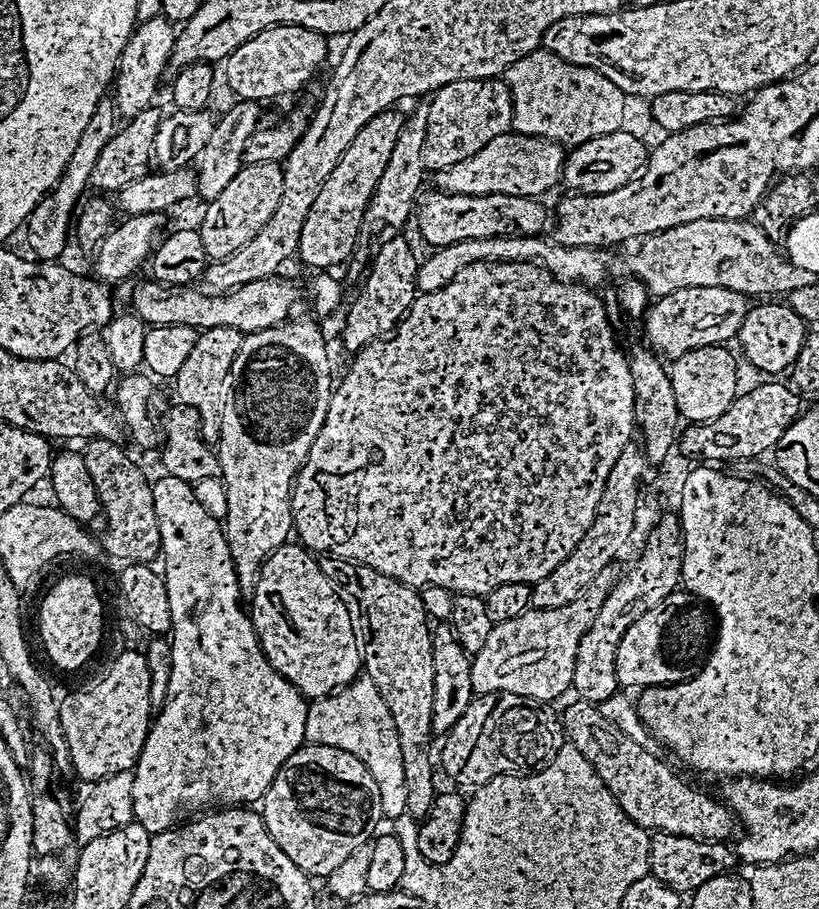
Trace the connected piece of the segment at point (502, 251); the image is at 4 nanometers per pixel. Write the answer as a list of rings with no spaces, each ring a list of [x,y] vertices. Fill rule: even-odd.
[[[494,236],[482,239],[464,239],[462,242],[454,242],[450,246],[442,246],[429,251],[429,256],[419,261],[416,269],[416,287],[421,293],[442,290],[451,280],[455,280],[458,270],[476,261],[495,260],[501,263],[517,262],[539,262],[553,277],[564,283],[581,283],[585,286],[597,286],[608,276],[608,260],[604,257],[605,253],[598,248],[592,247],[562,247],[555,241],[546,239],[542,236]]]

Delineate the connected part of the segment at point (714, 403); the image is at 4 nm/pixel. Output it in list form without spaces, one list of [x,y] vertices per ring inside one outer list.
[[[715,344],[698,350],[690,350],[686,354],[675,357],[670,364],[670,375],[674,386],[674,398],[678,398],[678,410],[681,417],[688,422],[703,422],[718,418],[718,414],[726,414],[726,410],[736,401],[736,360],[728,353],[727,347]]]

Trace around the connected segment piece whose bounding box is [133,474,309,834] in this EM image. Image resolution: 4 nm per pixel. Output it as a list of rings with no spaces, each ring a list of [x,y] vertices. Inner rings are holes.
[[[167,474],[161,475],[161,477],[160,481],[155,481],[152,484],[152,493],[154,494],[154,514],[158,514],[162,561],[164,560],[162,575],[166,582],[166,594],[170,594],[172,669],[169,674],[168,698],[151,721],[148,737],[144,740],[144,748],[136,759],[133,778],[134,820],[135,823],[143,826],[149,834],[165,832],[167,828],[175,828],[178,821],[189,814],[200,814],[205,810],[219,810],[225,806],[252,806],[255,805],[255,800],[256,803],[263,801],[266,790],[274,782],[274,778],[286,762],[286,758],[290,758],[290,754],[294,754],[299,750],[300,745],[305,743],[304,731],[306,730],[306,714],[309,705],[309,701],[301,692],[289,680],[282,678],[282,674],[278,674],[278,670],[274,670],[274,666],[270,666],[266,654],[260,649],[260,640],[256,637],[252,617],[246,611],[245,605],[244,608],[240,605],[240,599],[242,599],[240,583],[236,577],[234,562],[230,558],[230,546],[224,537],[221,521],[206,514],[202,502],[198,502],[195,487],[189,481]]]

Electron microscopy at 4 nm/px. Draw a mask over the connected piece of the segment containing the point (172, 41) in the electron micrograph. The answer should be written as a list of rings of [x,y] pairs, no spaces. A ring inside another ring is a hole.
[[[159,14],[149,20],[142,20],[132,29],[132,37],[120,55],[120,62],[116,66],[114,77],[114,92],[116,88],[116,108],[124,118],[131,118],[139,114],[156,99],[156,87],[164,76],[164,71],[169,71],[172,51],[176,45],[178,32],[173,21],[167,16]]]

